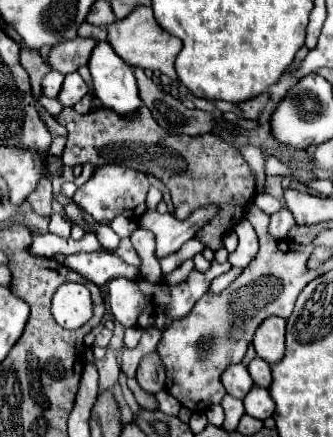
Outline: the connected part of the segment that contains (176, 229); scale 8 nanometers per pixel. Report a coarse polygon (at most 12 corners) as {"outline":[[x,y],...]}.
{"outline":[[198,208],[186,220],[152,210],[140,226],[154,232],[164,258],[192,240],[220,208]]}

